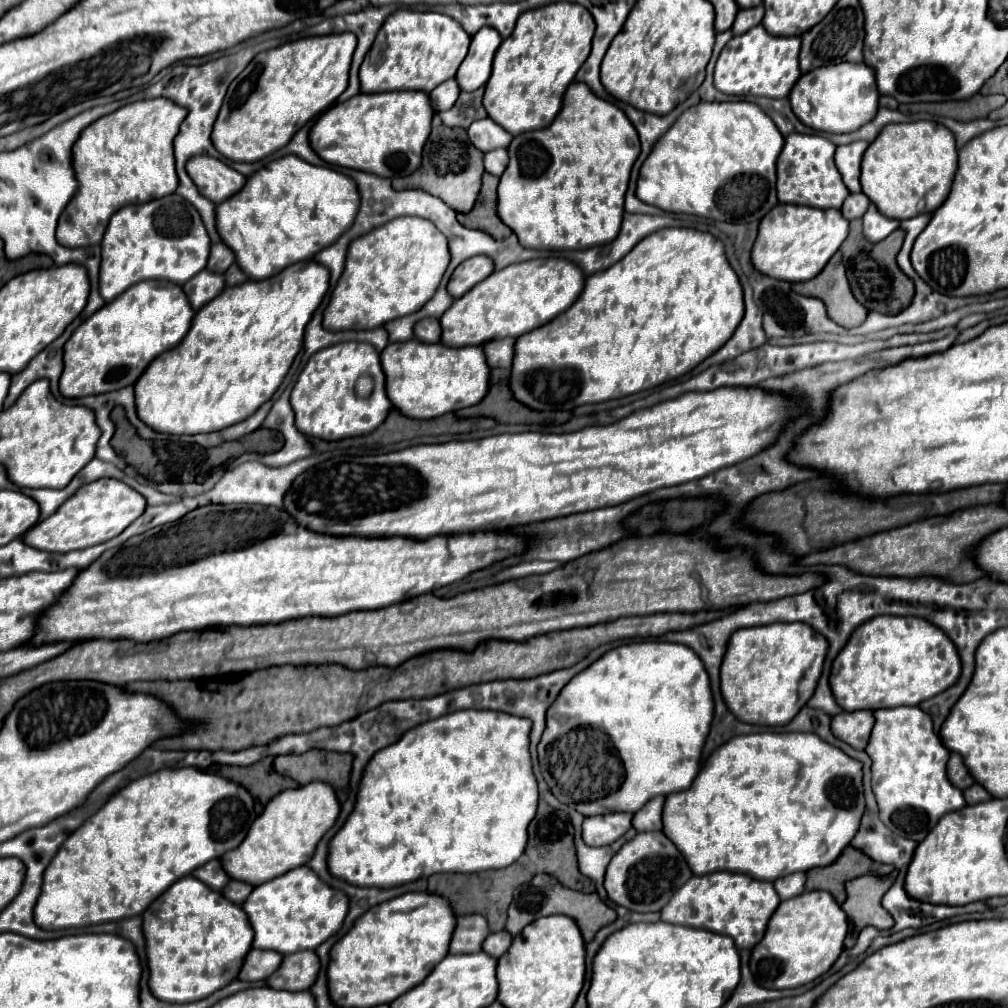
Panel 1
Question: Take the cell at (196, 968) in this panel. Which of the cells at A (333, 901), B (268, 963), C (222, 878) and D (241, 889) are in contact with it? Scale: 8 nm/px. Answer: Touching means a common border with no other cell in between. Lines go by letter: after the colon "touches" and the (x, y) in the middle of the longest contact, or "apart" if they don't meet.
A: touches (250, 924)
B: touches (243, 962)
C: touches (204, 883)
D: touches (228, 899)

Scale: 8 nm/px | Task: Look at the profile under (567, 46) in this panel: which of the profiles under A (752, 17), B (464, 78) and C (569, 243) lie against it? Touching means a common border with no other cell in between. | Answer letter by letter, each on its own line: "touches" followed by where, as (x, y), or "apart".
A: apart
B: touches (492, 62)
C: touches (553, 118)

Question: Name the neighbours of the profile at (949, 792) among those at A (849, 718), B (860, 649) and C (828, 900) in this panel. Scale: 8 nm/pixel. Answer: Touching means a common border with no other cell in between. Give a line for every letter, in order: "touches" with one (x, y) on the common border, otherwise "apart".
A: touches (871, 730)
B: touches (895, 706)
C: apart

